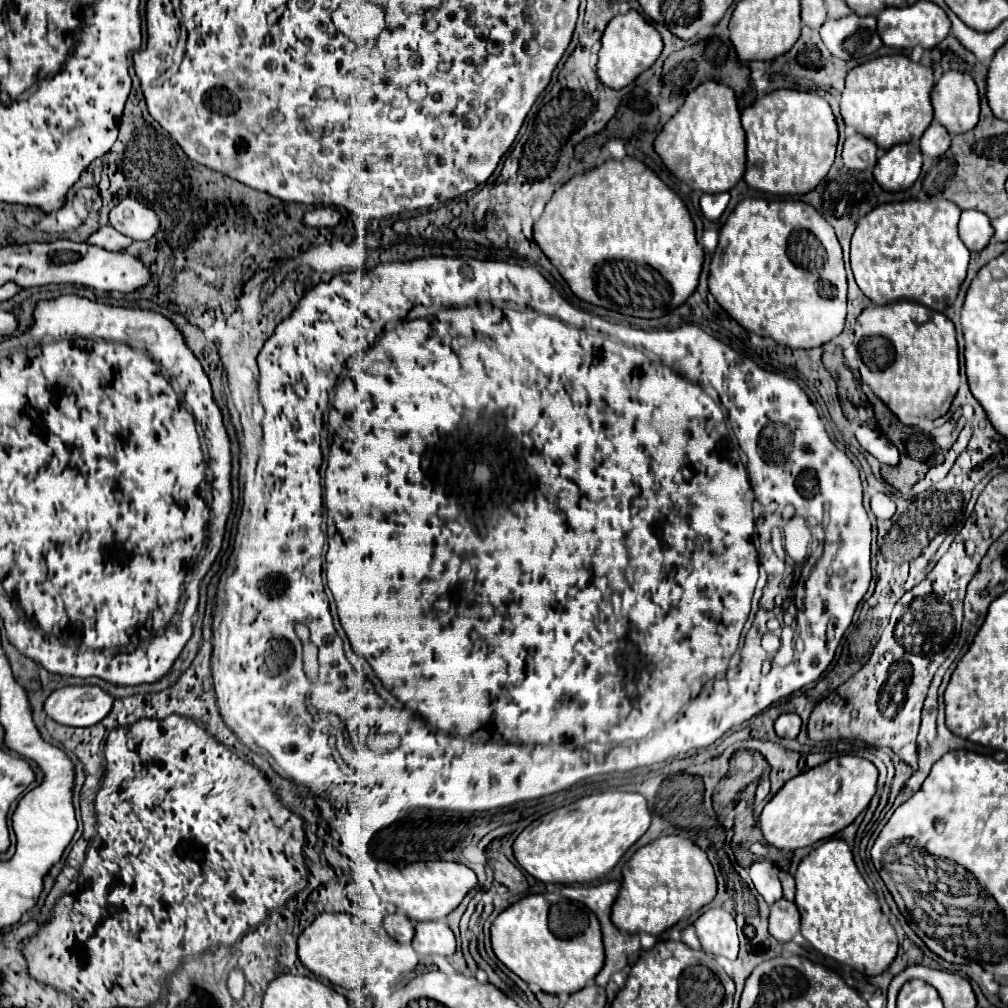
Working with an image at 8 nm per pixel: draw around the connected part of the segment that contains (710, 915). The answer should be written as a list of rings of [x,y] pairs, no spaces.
[[[706,910],[694,922],[698,940],[704,952],[726,956],[728,960],[736,960],[738,956],[738,934],[734,916],[726,910]]]

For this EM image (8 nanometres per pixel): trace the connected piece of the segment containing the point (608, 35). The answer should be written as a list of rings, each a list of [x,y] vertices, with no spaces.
[[[630,10],[624,16],[614,16],[608,22],[600,42],[602,42],[602,46],[598,52],[596,74],[598,74],[600,82],[612,90],[620,90],[620,88],[632,84],[644,70],[648,70],[656,62],[656,58],[662,52],[660,34],[636,10]]]

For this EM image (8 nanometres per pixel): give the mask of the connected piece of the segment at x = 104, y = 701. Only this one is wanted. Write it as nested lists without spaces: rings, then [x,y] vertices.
[[[66,686],[48,696],[44,712],[64,726],[92,726],[112,710],[112,700],[98,686]]]

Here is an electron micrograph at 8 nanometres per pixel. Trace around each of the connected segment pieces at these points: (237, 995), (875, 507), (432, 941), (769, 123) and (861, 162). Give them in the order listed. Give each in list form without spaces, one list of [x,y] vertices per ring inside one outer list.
[[[232,970],[230,976],[228,976],[228,990],[230,990],[230,996],[234,1002],[242,1000],[242,994],[244,994],[244,976],[240,970]]]
[[[882,494],[882,498],[872,500],[872,512],[876,514],[876,518],[890,518],[894,514],[894,510],[896,510],[896,506],[886,494]]]
[[[446,920],[418,922],[412,946],[418,954],[442,954],[450,956],[456,950],[456,940]]]
[[[778,89],[742,110],[746,132],[744,182],[772,196],[804,194],[828,174],[838,144],[838,126],[826,100],[811,91]]]
[[[852,134],[846,138],[842,148],[842,160],[846,168],[852,170],[866,170],[874,168],[876,164],[876,144],[870,138],[864,138],[860,134]]]

